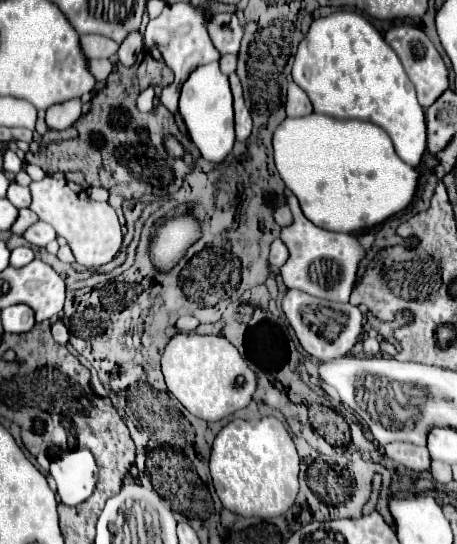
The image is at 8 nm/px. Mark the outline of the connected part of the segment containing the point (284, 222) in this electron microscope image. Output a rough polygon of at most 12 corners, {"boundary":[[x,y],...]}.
{"boundary":[[276,206],[274,218],[282,228],[292,224],[288,206]]}

